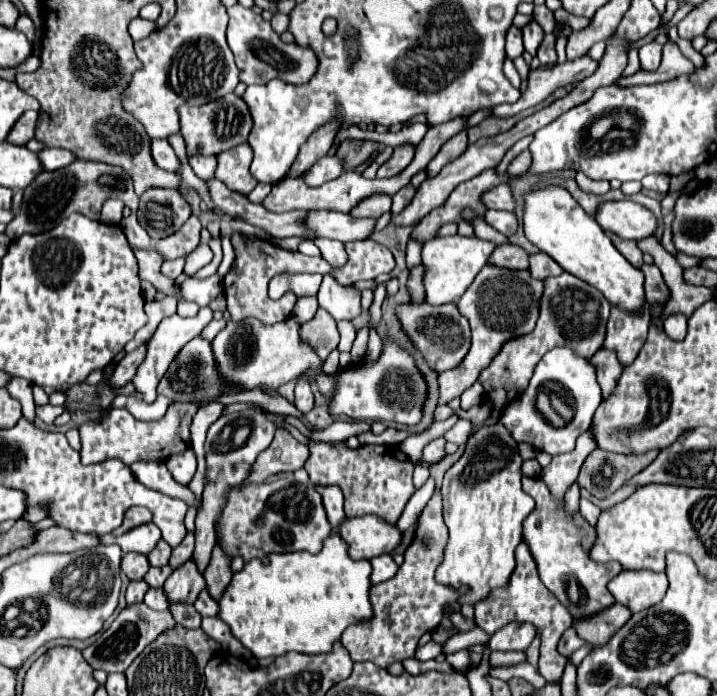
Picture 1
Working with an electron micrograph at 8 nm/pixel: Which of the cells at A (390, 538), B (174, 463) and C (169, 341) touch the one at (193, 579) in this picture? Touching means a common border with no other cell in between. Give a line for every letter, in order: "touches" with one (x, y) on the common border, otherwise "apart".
A: apart
B: apart
C: apart

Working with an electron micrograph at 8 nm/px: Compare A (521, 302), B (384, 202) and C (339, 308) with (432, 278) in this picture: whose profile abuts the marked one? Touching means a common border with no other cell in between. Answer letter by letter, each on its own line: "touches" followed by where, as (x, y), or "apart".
A: touches (471, 282)
B: apart
C: apart

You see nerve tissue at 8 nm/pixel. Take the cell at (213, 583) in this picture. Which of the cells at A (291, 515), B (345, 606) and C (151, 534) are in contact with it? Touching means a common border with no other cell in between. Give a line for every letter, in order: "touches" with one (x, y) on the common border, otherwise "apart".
A: touches (223, 551)
B: touches (226, 588)
C: apart

